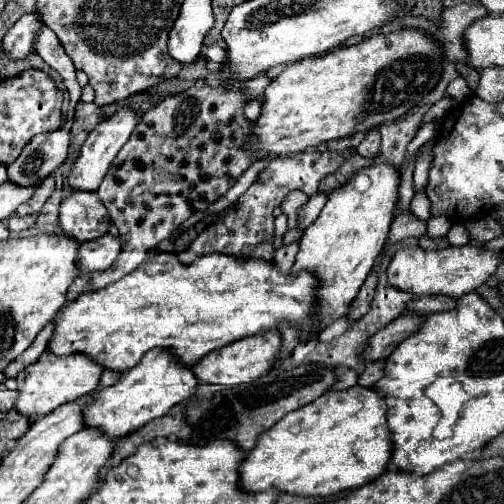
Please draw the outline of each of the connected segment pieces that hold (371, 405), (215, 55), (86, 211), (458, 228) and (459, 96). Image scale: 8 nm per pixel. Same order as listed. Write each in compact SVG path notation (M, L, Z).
M355 385L345 391L327 391L313 403L287 413L279 423L265 431L255 449L251 449L239 469L241 487L245 491L263 491L277 487L293 495L335 495L345 489L357 489L375 481L389 465L391 459L391 431L385 419L385 397L373 387Z
M213 45L213 47L207 47L205 53L203 53L211 63L223 63L225 61L225 49L221 49L219 45Z
M73 191L61 201L59 223L65 235L83 243L107 233L109 213L93 191Z
M455 224L450 228L447 239L452 246L464 246L470 242L467 229L460 224Z
M463 77L453 79L453 81L449 83L449 87L447 87L447 93L449 93L451 97L455 97L457 101L461 101L461 103L471 95L471 91L469 91L469 87L467 87L467 81L465 81Z

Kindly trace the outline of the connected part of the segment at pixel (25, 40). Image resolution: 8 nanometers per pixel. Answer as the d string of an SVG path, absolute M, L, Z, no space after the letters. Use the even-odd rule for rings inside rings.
M25 13L3 37L3 49L11 53L13 59L21 59L33 51L35 39L45 25L35 13Z

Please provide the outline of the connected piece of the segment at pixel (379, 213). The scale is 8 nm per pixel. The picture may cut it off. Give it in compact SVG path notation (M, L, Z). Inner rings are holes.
M377 163L361 169L371 179L371 187L363 193L353 189L353 181L335 189L319 217L305 229L299 241L299 253L293 265L293 273L309 269L319 279L319 331L331 321L345 315L351 301L357 297L359 287L373 269L379 253L383 251L387 233L393 223L393 211L399 201L401 173L391 163Z

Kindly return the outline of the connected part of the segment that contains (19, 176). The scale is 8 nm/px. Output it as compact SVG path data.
M71 121L49 135L35 135L15 163L7 167L9 179L19 185L39 183L51 171L55 171L67 157L71 143Z

